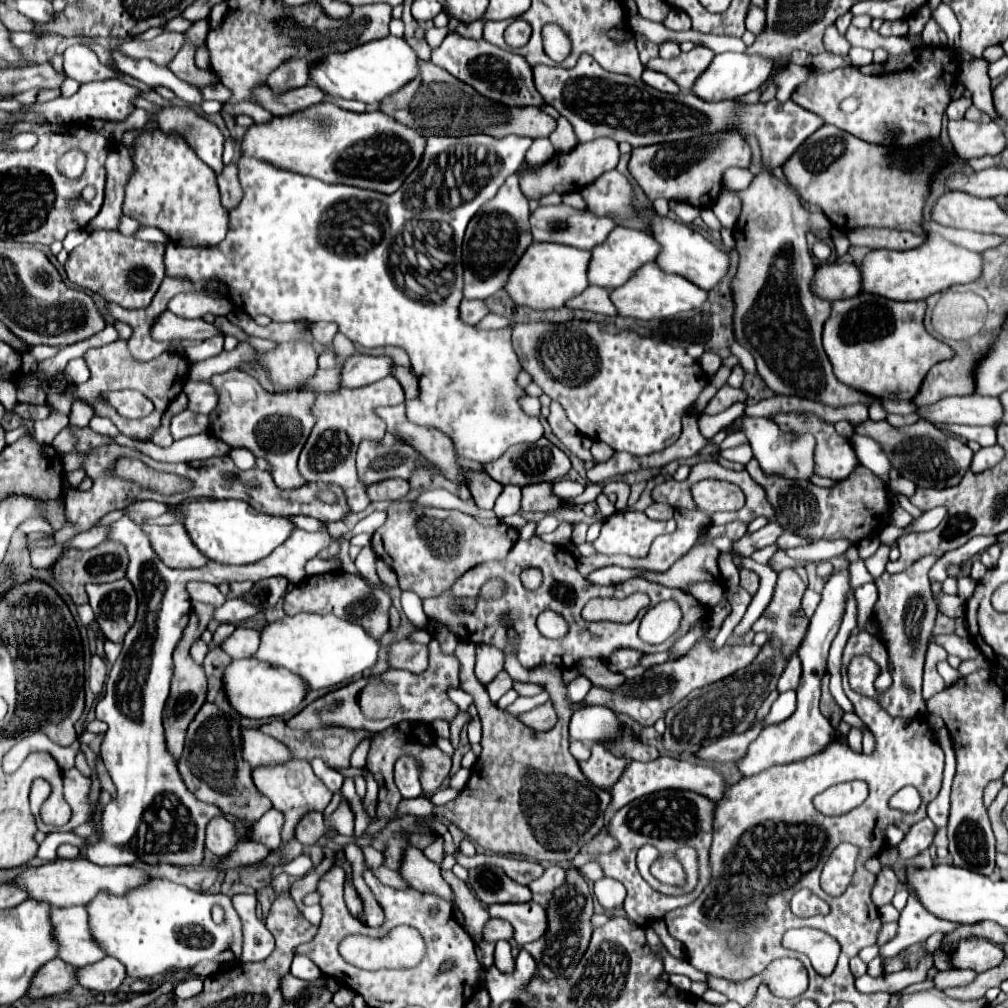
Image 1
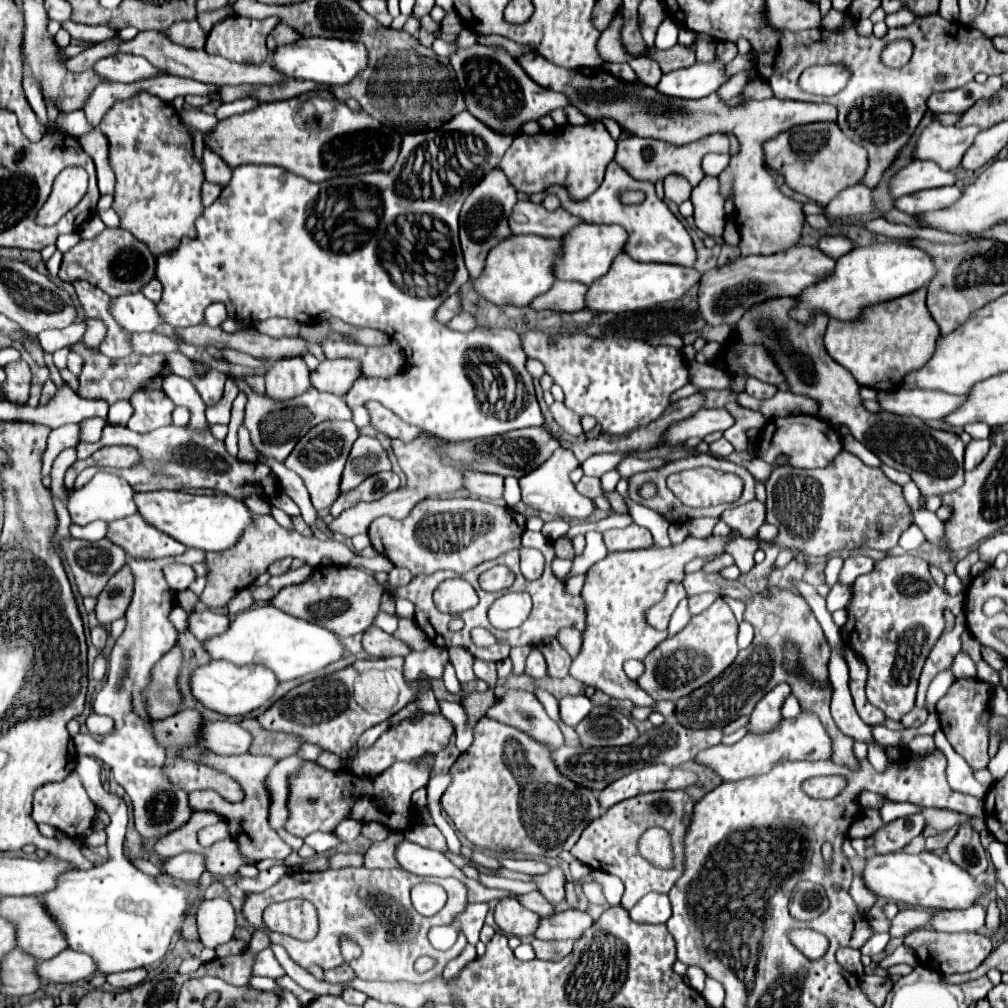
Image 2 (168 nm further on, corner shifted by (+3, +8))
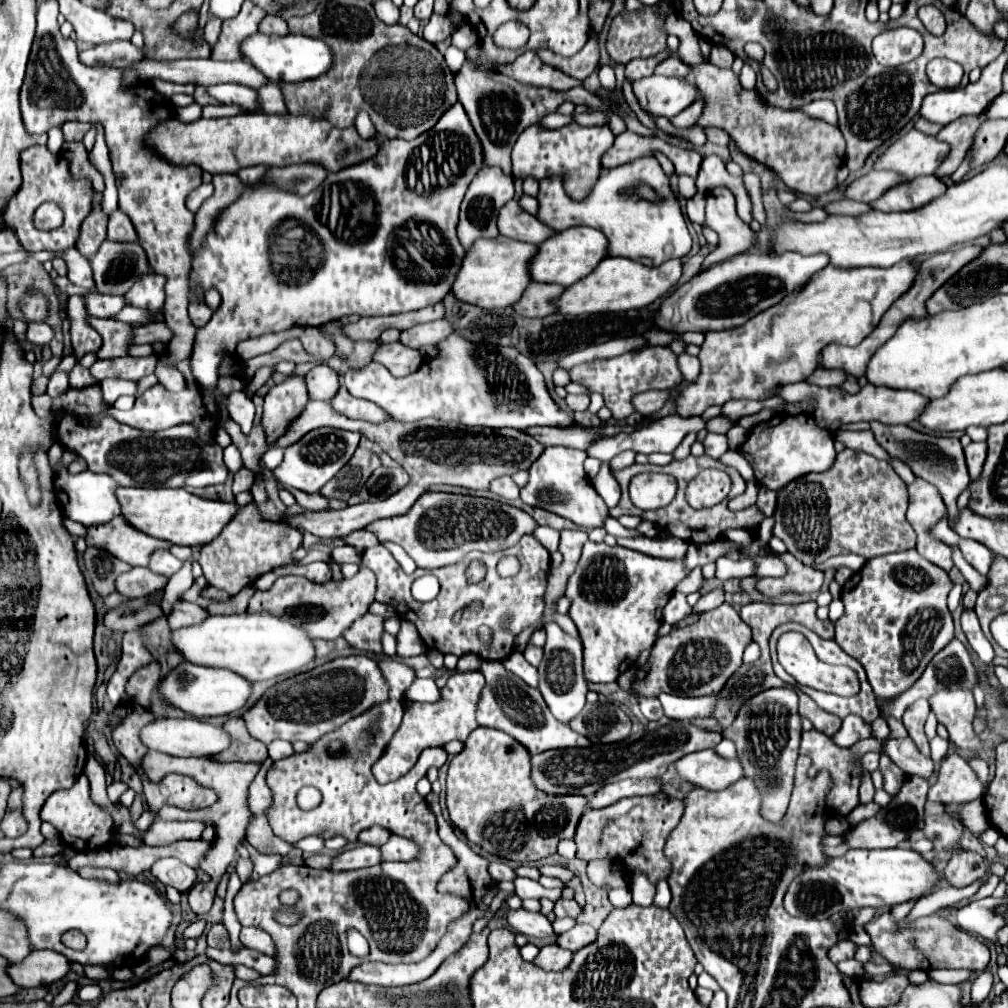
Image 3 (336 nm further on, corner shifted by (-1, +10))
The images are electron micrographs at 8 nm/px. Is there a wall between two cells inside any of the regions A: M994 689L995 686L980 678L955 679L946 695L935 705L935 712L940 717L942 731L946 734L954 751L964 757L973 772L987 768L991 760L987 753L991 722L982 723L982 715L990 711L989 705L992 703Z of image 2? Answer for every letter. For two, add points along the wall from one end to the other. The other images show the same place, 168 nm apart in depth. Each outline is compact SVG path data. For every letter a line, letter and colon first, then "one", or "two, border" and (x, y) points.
A: one

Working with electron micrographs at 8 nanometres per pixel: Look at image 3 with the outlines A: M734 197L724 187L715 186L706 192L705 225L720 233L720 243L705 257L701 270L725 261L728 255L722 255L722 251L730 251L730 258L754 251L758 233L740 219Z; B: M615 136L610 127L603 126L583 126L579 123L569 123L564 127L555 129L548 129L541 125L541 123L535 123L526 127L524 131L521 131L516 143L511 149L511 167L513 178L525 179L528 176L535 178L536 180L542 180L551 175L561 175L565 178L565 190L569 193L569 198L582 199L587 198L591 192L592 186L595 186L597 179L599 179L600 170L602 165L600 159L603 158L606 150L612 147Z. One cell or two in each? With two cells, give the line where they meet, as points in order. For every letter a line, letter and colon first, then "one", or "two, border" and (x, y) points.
A: one
B: one

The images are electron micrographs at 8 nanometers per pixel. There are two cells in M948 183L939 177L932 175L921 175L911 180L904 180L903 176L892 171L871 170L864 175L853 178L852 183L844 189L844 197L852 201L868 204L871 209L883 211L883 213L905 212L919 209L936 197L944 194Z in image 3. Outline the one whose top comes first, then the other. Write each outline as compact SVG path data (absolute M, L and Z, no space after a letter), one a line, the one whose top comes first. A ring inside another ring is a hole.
M871 170L864 175L855 176L852 183L844 189L844 197L864 204L875 202L887 189L903 181L903 176L892 171Z
M921 175L890 187L875 202L867 203L871 209L883 213L905 212L919 209L944 194L948 183L939 177Z

